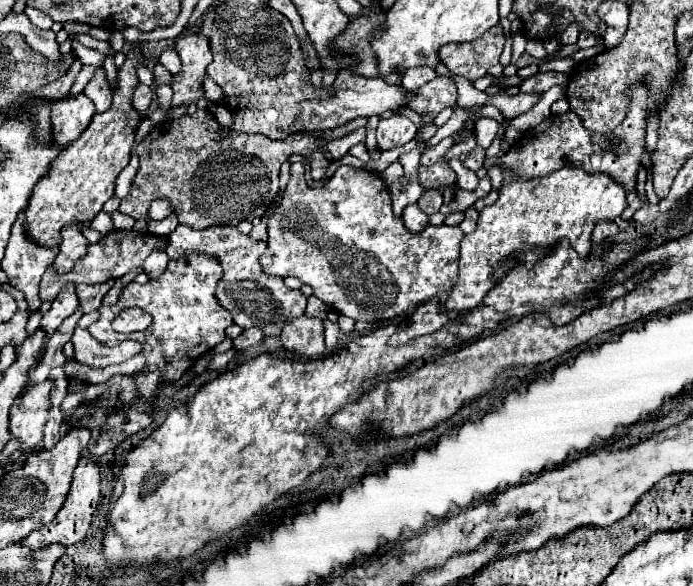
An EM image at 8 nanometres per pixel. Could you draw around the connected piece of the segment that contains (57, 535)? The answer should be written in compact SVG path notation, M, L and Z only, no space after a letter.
M81 457L77 467L75 467L75 473L73 473L71 491L69 491L63 507L55 515L55 519L49 525L33 531L29 537L23 539L23 543L27 547L37 549L37 547L45 547L45 545L51 545L51 543L63 543L63 545L69 547L69 545L81 541L85 537L89 525L91 525L91 517L93 517L93 511L95 511L97 501L99 501L99 483L101 483L99 465L93 459L89 459L89 457Z

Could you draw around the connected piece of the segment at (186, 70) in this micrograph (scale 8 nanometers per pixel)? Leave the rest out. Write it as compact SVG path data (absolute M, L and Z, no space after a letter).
M189 33L185 39L177 41L177 51L183 61L183 69L177 77L173 77L171 89L173 89L173 107L191 105L197 103L205 91L205 69L211 63L211 51L209 51L209 39L205 35Z

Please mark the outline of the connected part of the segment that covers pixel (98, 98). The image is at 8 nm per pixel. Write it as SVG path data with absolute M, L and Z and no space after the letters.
M101 65L95 69L95 75L93 75L93 79L87 83L87 87L85 87L83 93L95 103L97 113L103 113L105 109L109 109L113 95L111 95L111 87L109 87L105 69L103 69Z

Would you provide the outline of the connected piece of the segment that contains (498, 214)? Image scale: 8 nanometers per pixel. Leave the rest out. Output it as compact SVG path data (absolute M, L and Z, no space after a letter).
M573 167L559 169L559 171L555 171L547 177L539 177L539 179L515 179L515 175L507 173L503 179L503 185L499 189L499 199L479 213L477 229L473 233L465 235L461 241L459 279L453 285L451 293L445 301L445 309L447 311L475 309L483 301L483 297L489 293L489 289L493 289L497 285L497 281L501 281L501 277L505 277L517 265L525 265L527 269L533 269L535 263L547 259L555 251L555 245L563 237L569 239L571 247L581 257L589 257L591 247L593 247L593 243L591 243L593 227L601 221L613 221L615 217L619 217L623 213L625 207L627 207L625 189L619 183L615 183L611 177L601 175L601 173L589 175L589 173L585 173L581 169L573 169Z

